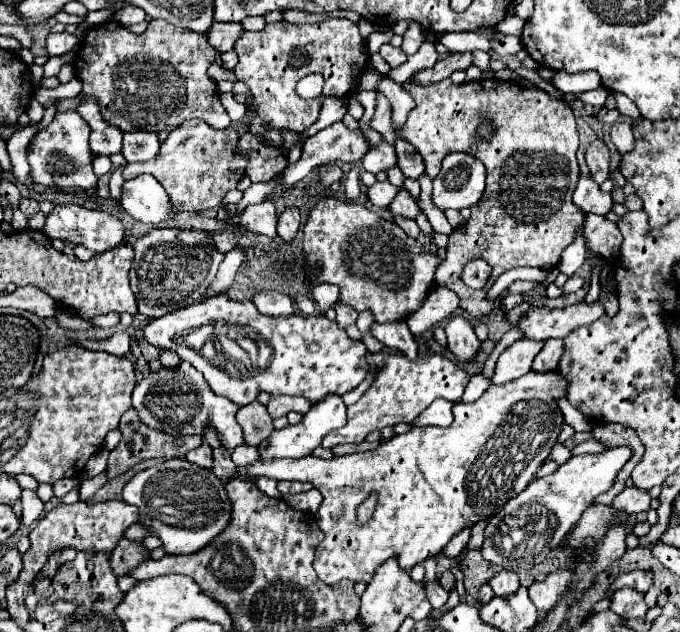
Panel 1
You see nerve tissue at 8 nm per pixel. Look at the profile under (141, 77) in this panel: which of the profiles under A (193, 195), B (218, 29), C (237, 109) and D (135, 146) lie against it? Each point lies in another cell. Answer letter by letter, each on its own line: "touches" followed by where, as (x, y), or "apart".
A: touches (201, 119)
B: touches (211, 44)
C: touches (224, 107)
D: touches (140, 131)

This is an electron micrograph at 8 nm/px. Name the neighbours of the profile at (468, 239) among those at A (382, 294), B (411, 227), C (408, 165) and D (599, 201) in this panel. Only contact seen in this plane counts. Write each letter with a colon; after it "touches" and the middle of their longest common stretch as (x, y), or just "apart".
A: touches (435, 272)
B: apart
C: touches (415, 149)
D: touches (572, 195)

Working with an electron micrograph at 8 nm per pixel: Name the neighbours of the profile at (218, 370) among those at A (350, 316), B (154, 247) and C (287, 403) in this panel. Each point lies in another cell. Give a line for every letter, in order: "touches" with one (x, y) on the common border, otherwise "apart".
A: touches (339, 325)
B: touches (176, 309)
C: touches (293, 396)

